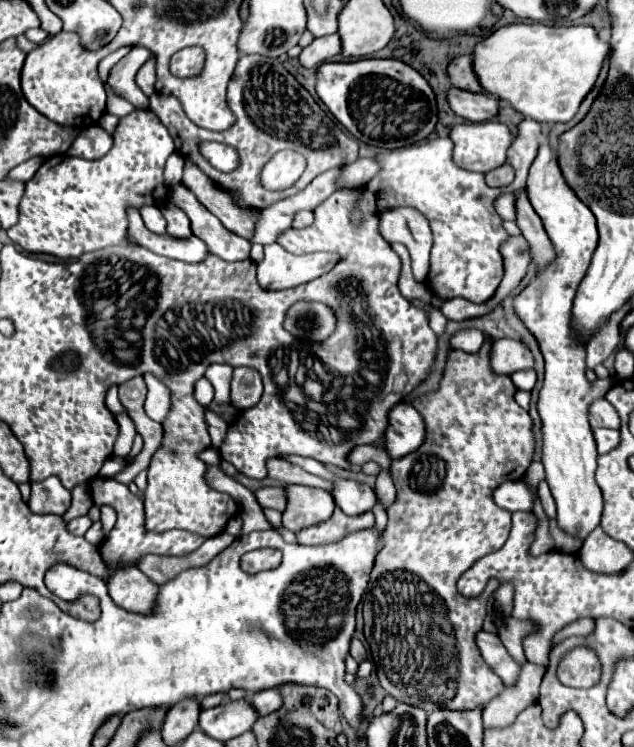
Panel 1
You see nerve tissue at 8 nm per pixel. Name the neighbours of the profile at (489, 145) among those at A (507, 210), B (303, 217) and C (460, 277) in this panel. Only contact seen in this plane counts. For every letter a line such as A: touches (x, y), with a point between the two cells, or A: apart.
A: apart
B: apart
C: touches (459, 166)

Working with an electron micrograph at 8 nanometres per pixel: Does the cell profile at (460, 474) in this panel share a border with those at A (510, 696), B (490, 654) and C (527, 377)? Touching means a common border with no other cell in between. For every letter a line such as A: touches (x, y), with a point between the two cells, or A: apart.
A: touches (495, 698)
B: touches (485, 661)
C: touches (513, 382)

